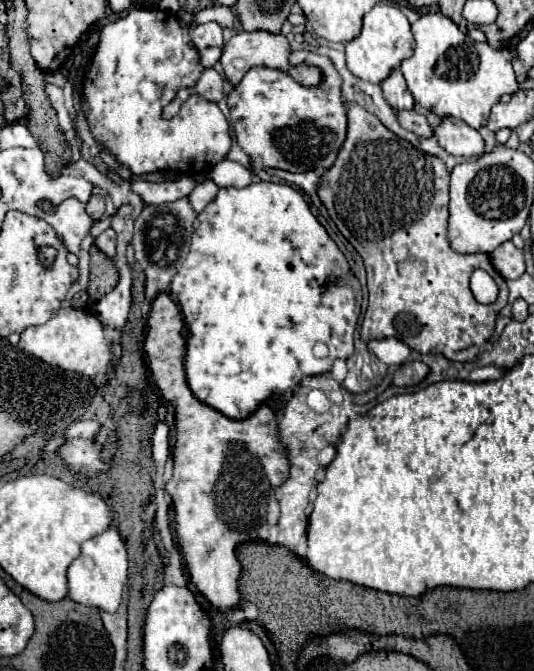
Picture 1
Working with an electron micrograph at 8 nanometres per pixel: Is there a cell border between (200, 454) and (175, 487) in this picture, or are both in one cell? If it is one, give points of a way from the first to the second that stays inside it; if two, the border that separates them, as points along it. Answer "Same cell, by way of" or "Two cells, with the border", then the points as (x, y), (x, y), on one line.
Same cell, by way of (184, 468)

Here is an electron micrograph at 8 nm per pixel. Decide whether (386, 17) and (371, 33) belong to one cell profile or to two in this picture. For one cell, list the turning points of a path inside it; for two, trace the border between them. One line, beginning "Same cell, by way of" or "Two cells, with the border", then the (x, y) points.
Same cell, by way of (386, 34)

